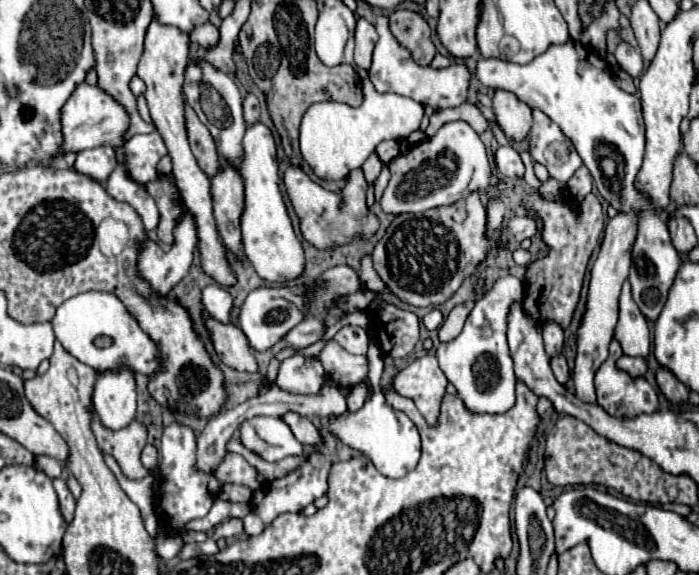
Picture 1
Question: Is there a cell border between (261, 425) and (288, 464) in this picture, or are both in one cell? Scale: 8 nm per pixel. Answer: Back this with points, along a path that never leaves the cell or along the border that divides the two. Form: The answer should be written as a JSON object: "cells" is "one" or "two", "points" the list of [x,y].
{"cells":"two","points":[[239,439],[248,450],[258,454],[260,458],[268,462],[279,462],[284,458],[292,456],[302,457]]}

